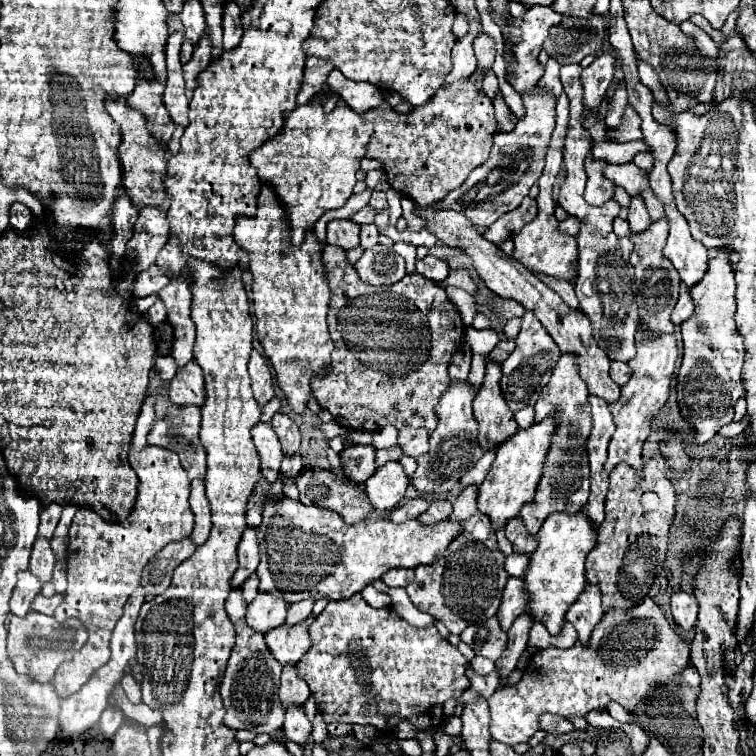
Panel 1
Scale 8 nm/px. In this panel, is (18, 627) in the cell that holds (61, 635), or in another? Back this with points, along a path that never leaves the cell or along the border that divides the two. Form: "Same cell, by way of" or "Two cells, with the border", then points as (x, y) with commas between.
Same cell, by way of (40, 633)

